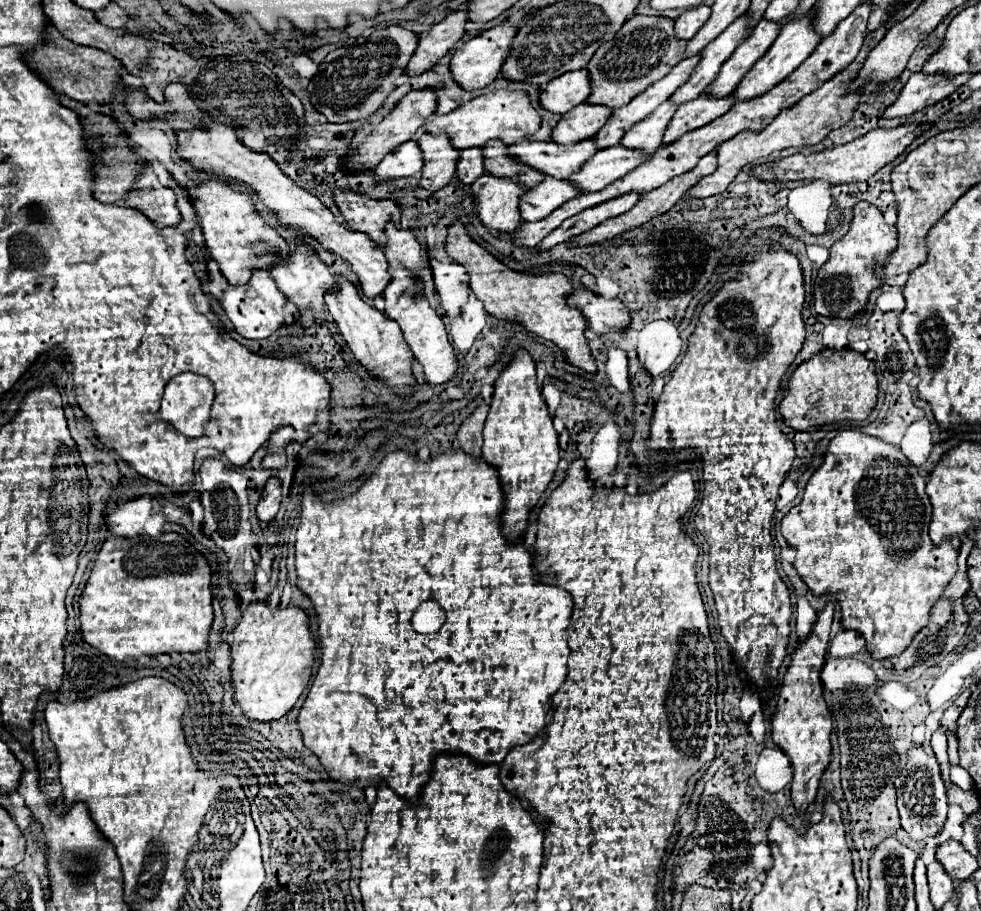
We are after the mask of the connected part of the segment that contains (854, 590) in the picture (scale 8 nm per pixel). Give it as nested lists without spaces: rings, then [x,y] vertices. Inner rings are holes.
[[[841,430],[827,446],[827,454],[823,456],[821,466],[811,474],[807,486],[805,486],[805,494],[803,500],[793,506],[781,520],[781,534],[785,536],[789,546],[797,548],[797,556],[793,560],[793,566],[797,568],[799,576],[805,580],[805,584],[809,586],[809,590],[813,594],[823,594],[829,592],[839,600],[841,612],[843,612],[843,628],[849,630],[857,630],[859,634],[863,634],[863,638],[867,640],[867,650],[871,652],[873,658],[889,658],[889,656],[897,656],[899,652],[903,652],[913,636],[919,632],[919,628],[923,628],[929,620],[929,610],[935,604],[935,600],[943,594],[943,588],[949,584],[951,576],[955,576],[957,572],[957,550],[945,540],[939,546],[935,546],[927,534],[929,530],[929,520],[931,520],[931,504],[929,504],[929,496],[925,494],[925,478],[919,474],[917,466],[913,466],[905,454],[893,446],[883,442],[881,438],[863,434],[859,430]]]

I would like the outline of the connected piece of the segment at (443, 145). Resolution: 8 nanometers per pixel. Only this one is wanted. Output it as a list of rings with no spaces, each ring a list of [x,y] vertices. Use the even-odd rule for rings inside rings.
[[[423,132],[417,142],[423,150],[423,160],[425,160],[419,186],[425,188],[429,194],[433,194],[455,176],[461,150],[457,150],[451,144],[447,134],[433,136],[429,132]]]

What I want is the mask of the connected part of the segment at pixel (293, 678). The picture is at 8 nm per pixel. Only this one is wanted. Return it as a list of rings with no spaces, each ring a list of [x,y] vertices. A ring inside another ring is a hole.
[[[253,602],[243,612],[231,638],[231,684],[245,716],[265,722],[287,714],[313,672],[315,640],[309,628],[309,614],[299,606],[273,608],[267,602]]]

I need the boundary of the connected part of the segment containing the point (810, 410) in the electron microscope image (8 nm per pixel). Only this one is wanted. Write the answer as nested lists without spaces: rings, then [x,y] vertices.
[[[851,348],[821,350],[801,362],[787,380],[779,412],[787,426],[807,430],[809,426],[831,424],[839,420],[865,420],[877,402],[875,364]]]

